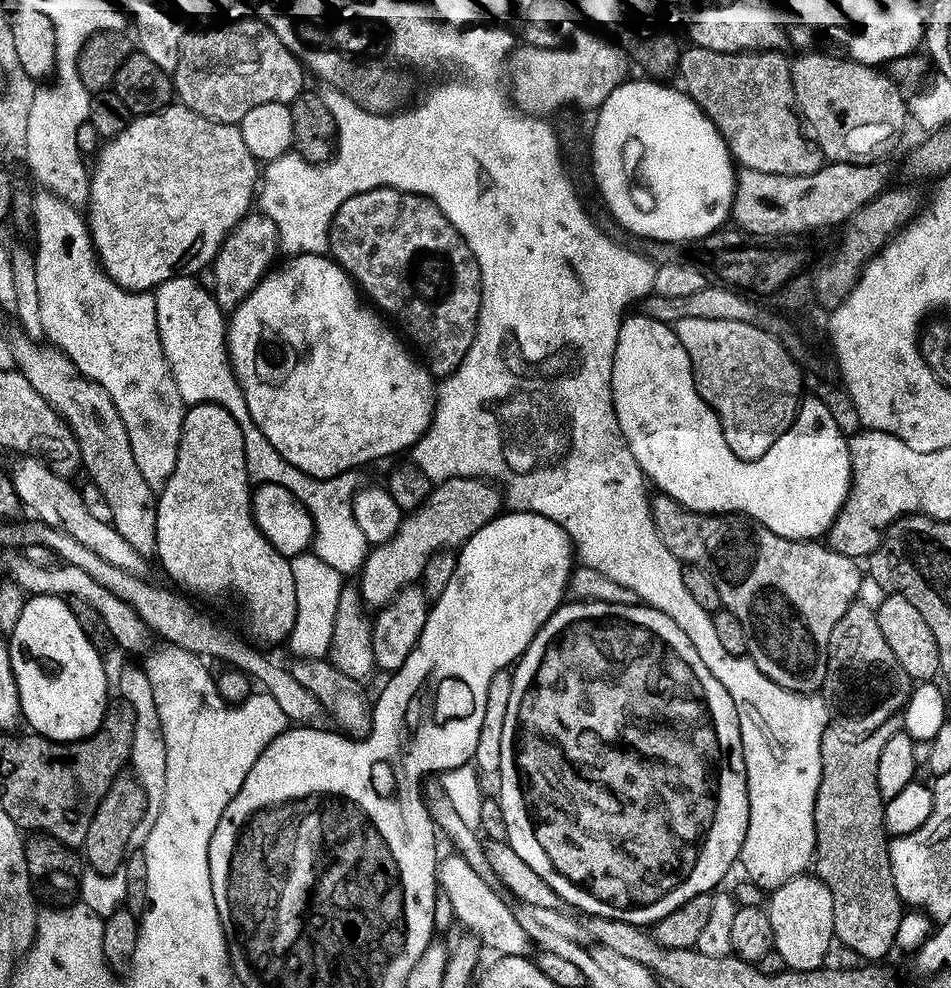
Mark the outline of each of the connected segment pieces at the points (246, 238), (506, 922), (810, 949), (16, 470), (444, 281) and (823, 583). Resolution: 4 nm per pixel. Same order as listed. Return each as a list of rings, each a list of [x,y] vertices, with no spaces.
[[[249,210],[236,223],[234,230],[230,230],[210,265],[210,291],[216,297],[221,312],[231,314],[248,297],[250,290],[254,290],[254,286],[258,286],[258,282],[273,267],[272,259],[280,251],[278,226],[274,226],[274,221],[265,212]]]
[[[460,854],[448,856],[439,861],[438,885],[447,891],[453,906],[455,919],[464,923],[482,943],[493,948],[500,956],[523,956],[530,948],[527,932],[519,926],[513,907],[507,905],[491,887],[489,881],[483,880],[467,864],[465,857]]]
[[[801,874],[771,889],[772,896],[766,903],[766,911],[772,927],[772,942],[775,955],[785,960],[787,967],[796,972],[814,971],[825,963],[829,948],[834,944],[834,898],[820,877],[815,874]]]
[[[21,455],[20,460],[12,468],[12,484],[11,491],[16,492],[23,507],[37,520],[56,527],[60,531],[65,531],[71,537],[76,538],[78,542],[87,549],[98,554],[99,558],[104,558],[106,562],[110,562],[113,566],[118,566],[121,570],[126,570],[132,575],[145,575],[144,564],[145,557],[138,554],[130,542],[126,542],[118,530],[112,527],[111,523],[98,522],[97,519],[89,515],[83,500],[80,497],[78,488],[72,485],[71,479],[54,474],[51,468],[44,463],[43,460],[34,456]]]
[[[397,188],[354,194],[334,214],[328,252],[399,329],[433,377],[449,376],[466,358],[478,326],[480,271],[470,246],[434,201]]]
[[[663,494],[653,495],[650,503],[652,505],[654,526],[658,530],[662,542],[666,542],[666,550],[670,550],[672,556],[677,556],[681,564],[693,564],[699,568],[705,568],[714,578],[714,582],[718,586],[721,605],[728,608],[730,614],[734,614],[734,618],[738,618],[738,622],[742,622],[742,626],[746,630],[746,638],[748,639],[747,655],[756,663],[758,670],[762,670],[762,674],[766,674],[766,678],[778,682],[778,686],[782,686],[786,690],[794,690],[805,694],[819,693],[824,687],[824,679],[827,674],[827,644],[830,642],[831,631],[834,630],[834,626],[838,624],[842,614],[846,614],[846,610],[854,603],[859,594],[862,579],[862,568],[860,572],[859,566],[856,565],[859,563],[853,557],[838,554],[833,548],[828,547],[827,543],[817,542],[816,540],[791,540],[785,536],[774,534],[774,530],[762,526],[757,520],[747,516],[739,514],[701,514],[689,508],[684,508],[674,498]]]

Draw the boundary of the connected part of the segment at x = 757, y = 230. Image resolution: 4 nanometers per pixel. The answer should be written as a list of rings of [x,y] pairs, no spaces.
[[[826,162],[814,174],[801,176],[762,174],[762,170],[741,167],[736,173],[731,219],[736,219],[735,227],[739,231],[753,238],[796,238],[799,232],[816,232],[831,224],[843,225],[860,207],[889,187],[892,168],[884,163],[888,162]]]

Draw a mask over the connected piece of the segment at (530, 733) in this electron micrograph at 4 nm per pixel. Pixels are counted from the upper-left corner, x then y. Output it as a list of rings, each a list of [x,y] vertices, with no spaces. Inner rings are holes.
[[[578,600],[575,602],[564,602],[560,605],[552,617],[538,630],[537,636],[530,642],[527,650],[522,653],[514,664],[512,672],[512,685],[510,686],[510,703],[506,706],[506,722],[502,725],[502,766],[500,767],[500,816],[504,819],[504,832],[506,841],[513,848],[530,869],[542,878],[543,882],[549,884],[555,894],[560,895],[569,909],[577,908],[580,914],[585,916],[601,916],[606,919],[618,919],[624,923],[639,926],[655,926],[660,920],[666,918],[672,911],[678,910],[684,903],[690,901],[695,895],[703,892],[711,893],[719,889],[724,880],[724,875],[731,870],[740,859],[742,842],[746,838],[746,826],[748,825],[748,775],[746,774],[746,762],[742,750],[742,734],[740,733],[740,710],[736,707],[734,698],[706,670],[702,658],[698,658],[698,650],[690,646],[690,638],[678,630],[678,622],[674,618],[666,618],[666,614],[659,612],[657,608],[649,608],[643,603],[631,604],[630,606],[618,606],[606,602],[594,602],[593,600]]]

